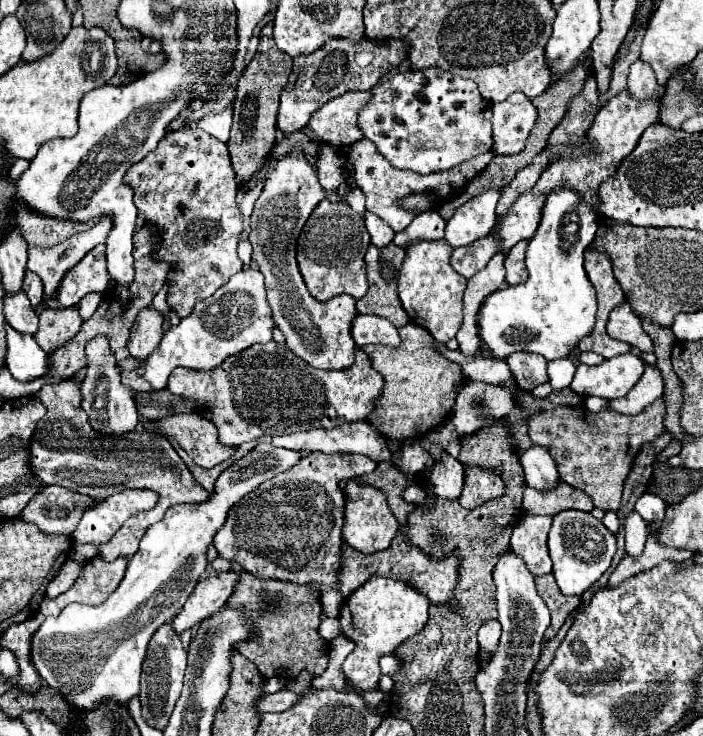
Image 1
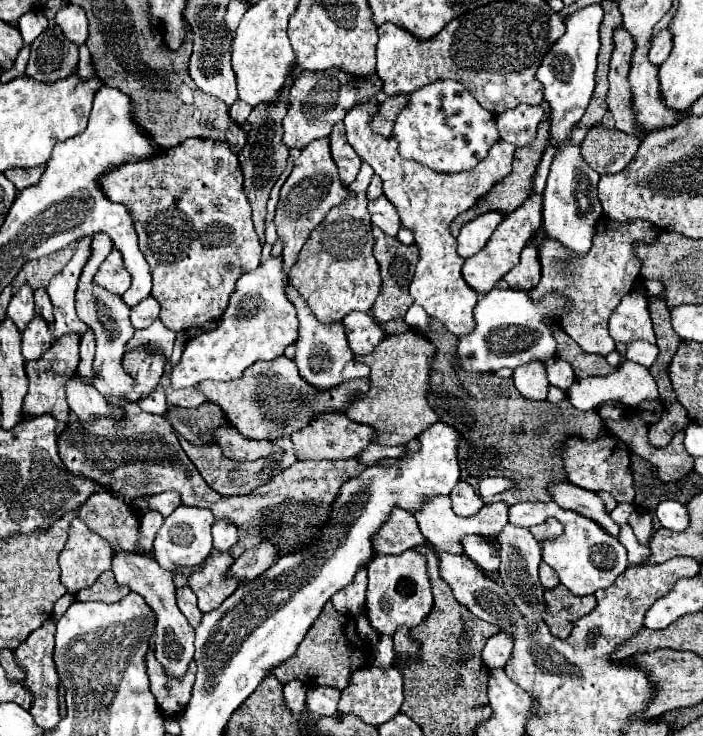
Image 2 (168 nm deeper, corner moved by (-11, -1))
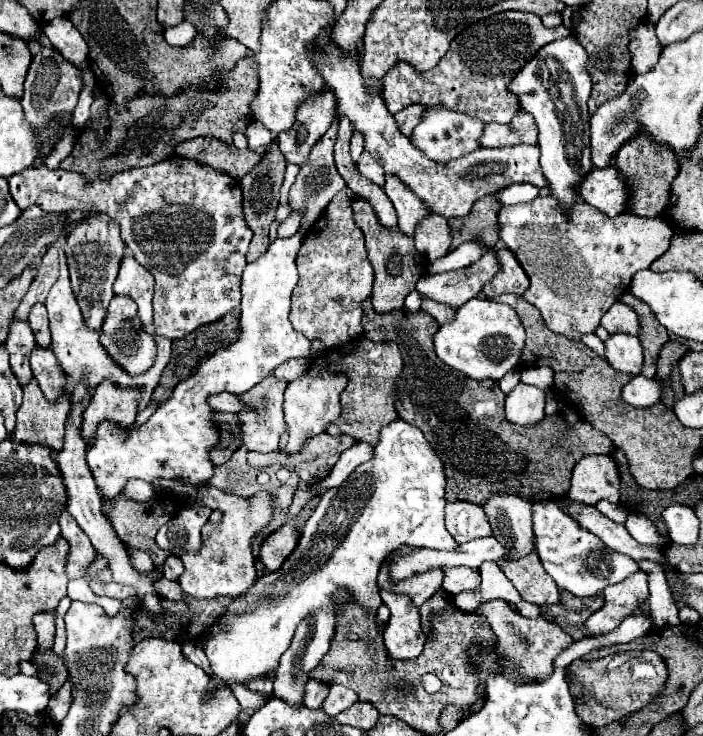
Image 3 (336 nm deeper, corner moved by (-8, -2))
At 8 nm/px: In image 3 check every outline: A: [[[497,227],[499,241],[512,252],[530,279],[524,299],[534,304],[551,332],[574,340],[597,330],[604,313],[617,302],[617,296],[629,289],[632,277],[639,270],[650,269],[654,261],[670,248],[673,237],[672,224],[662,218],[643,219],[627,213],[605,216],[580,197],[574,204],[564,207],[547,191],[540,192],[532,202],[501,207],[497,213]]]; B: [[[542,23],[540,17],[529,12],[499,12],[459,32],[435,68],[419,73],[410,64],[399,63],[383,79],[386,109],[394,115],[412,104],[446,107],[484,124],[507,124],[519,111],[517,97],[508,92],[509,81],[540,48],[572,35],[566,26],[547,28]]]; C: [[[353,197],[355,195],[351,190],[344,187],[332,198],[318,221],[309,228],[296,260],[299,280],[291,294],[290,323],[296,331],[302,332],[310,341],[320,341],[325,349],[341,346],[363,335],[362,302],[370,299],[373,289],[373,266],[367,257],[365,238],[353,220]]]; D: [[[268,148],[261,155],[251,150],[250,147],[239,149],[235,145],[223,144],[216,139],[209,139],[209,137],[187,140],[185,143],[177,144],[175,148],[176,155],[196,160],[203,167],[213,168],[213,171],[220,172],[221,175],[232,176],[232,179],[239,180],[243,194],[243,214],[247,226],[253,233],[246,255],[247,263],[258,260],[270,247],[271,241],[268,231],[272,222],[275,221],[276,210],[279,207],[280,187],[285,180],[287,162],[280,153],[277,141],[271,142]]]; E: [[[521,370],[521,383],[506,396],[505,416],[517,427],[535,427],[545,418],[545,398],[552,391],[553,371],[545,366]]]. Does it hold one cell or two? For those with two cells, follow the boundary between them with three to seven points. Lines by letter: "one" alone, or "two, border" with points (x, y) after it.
A: one
B: one
C: one
D: two, border (263, 155), (254, 168), (239, 180)
E: two, border (521, 383), (528, 383), (547, 392)

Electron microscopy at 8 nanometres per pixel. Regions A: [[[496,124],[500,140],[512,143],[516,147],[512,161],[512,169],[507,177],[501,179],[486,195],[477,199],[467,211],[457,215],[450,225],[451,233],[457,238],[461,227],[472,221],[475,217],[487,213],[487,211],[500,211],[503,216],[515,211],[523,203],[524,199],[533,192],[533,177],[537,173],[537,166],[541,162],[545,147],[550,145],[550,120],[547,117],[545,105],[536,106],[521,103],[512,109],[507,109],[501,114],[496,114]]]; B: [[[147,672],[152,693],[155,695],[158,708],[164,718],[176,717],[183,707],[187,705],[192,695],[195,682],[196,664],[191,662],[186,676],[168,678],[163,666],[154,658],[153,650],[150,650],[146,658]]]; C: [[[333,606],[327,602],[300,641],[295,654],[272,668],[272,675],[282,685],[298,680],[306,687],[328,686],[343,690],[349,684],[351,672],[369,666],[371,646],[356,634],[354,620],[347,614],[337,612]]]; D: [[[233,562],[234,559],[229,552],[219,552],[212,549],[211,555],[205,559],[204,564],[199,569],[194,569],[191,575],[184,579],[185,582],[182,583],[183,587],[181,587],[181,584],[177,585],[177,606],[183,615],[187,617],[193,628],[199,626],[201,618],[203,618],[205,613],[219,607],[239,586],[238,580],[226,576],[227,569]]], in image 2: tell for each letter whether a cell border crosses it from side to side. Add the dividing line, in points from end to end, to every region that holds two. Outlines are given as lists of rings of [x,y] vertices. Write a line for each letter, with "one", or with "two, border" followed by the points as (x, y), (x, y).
A: two, border (546, 117), (538, 124), (534, 138), (525, 146), (516, 148)
B: one
C: one
D: two, border (184, 582), (194, 594), (198, 608), (204, 613)

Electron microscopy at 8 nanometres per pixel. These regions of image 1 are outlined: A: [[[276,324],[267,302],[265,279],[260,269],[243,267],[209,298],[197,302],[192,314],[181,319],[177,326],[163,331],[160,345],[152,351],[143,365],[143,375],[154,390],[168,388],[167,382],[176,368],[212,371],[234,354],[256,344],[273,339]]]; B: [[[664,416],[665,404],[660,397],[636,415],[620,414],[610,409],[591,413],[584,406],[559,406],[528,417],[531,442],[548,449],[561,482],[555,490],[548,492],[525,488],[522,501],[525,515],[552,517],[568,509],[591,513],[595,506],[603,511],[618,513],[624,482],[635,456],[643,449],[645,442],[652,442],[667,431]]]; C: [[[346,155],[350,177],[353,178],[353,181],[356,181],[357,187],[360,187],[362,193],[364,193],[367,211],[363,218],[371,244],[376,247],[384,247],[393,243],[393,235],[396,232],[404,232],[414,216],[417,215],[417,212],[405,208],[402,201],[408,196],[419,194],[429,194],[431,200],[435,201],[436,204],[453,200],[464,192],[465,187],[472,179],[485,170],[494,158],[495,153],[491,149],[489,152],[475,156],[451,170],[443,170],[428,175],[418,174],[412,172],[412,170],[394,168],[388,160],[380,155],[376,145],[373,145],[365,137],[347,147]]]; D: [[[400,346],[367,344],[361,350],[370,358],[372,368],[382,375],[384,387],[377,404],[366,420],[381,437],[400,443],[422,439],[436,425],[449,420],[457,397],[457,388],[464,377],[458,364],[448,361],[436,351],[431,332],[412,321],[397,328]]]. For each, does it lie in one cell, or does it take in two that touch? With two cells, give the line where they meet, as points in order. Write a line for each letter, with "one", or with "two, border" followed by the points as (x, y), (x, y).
A: one
B: two, border (561, 481), (563, 480), (573, 487), (585, 491), (591, 498), (594, 506)
C: two, border (367, 211), (369, 210), (374, 213), (395, 232)
D: one

